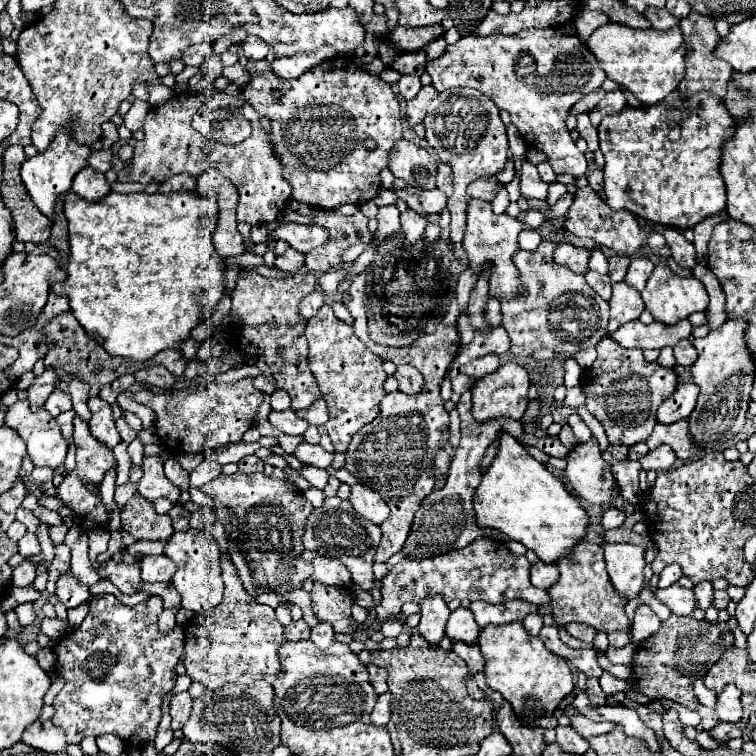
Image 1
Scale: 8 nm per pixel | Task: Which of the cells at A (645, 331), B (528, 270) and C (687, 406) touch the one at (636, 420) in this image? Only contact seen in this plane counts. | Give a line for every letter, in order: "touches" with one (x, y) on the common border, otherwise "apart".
A: touches (624, 347)
B: touches (601, 339)
C: touches (663, 401)

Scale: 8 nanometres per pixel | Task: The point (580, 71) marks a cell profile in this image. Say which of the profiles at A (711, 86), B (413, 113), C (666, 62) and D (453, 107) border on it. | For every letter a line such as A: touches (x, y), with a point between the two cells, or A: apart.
A: apart
B: touches (434, 87)
C: touches (596, 59)
D: touches (475, 89)

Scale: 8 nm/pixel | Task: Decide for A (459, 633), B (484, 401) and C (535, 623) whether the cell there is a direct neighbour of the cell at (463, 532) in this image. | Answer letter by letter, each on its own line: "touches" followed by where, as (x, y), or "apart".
A: apart
B: touches (491, 418)
C: apart

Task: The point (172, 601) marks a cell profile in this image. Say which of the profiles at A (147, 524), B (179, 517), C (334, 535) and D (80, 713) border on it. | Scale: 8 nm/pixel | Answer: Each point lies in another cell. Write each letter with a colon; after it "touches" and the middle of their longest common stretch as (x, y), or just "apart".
A: apart
B: apart
C: apart
D: touches (159, 597)

